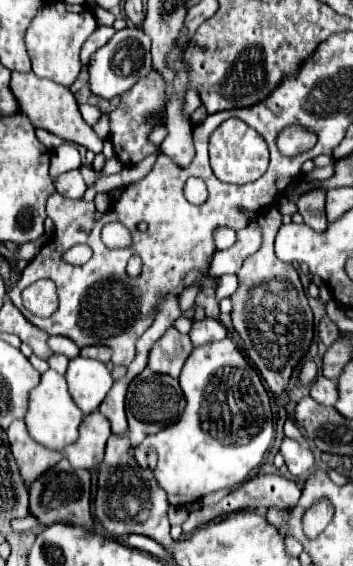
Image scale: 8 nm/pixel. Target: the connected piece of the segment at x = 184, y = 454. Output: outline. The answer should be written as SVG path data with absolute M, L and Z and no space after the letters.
M225 338L225 342L213 342L209 346L195 348L181 370L179 384L187 400L181 420L175 426L151 434L149 438L145 438L145 442L141 442L141 446L135 448L135 460L139 462L139 466L145 468L149 468L147 460L149 450L153 448L157 452L157 464L153 468L153 474L159 486L167 492L169 504L175 506L197 502L205 494L227 486L233 488L243 484L249 478L249 474L263 462L265 452L275 440L269 394L259 374L251 368L251 364L245 360L245 356L237 350L237 346L229 338Z

